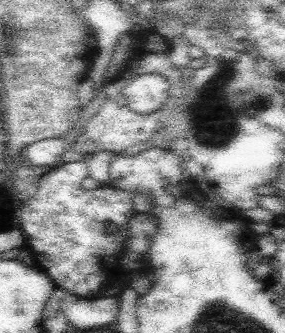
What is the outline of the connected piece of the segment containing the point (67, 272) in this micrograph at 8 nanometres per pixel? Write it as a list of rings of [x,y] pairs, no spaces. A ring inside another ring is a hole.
[[[85,160],[62,163],[49,169],[38,181],[36,194],[22,202],[20,222],[25,244],[32,251],[34,266],[44,271],[60,289],[68,291],[76,298],[92,298],[102,285],[108,284],[114,274],[109,266],[118,268],[118,257],[125,249],[128,239],[128,221],[137,213],[133,203],[133,193],[116,187],[100,184],[96,189],[82,187],[82,180],[89,176],[88,163]],[[108,224],[116,225],[116,232],[108,232]]]

